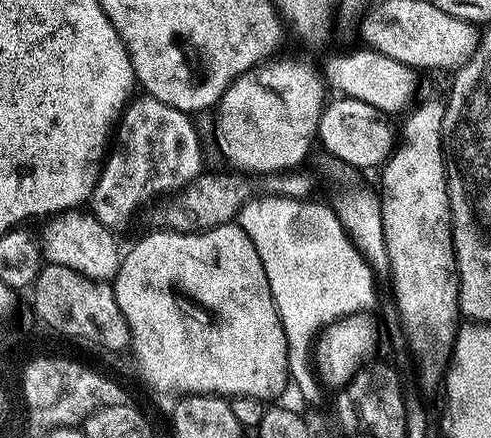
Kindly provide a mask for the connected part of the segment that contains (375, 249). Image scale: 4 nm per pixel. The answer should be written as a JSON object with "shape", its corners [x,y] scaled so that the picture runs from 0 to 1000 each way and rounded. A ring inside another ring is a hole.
{"shape":[[[646,345],[635,352],[640,386],[666,409],[690,418],[699,436],[699,454],[686,454],[674,463],[676,482],[695,505],[697,518],[715,546],[715,555],[735,578],[739,591],[754,610],[770,653],[790,653],[796,646],[796,598],[792,596],[790,564],[784,559],[782,507],[776,505],[776,450],[774,443],[741,427],[733,400],[723,381],[695,370],[674,352],[660,345]]]}

